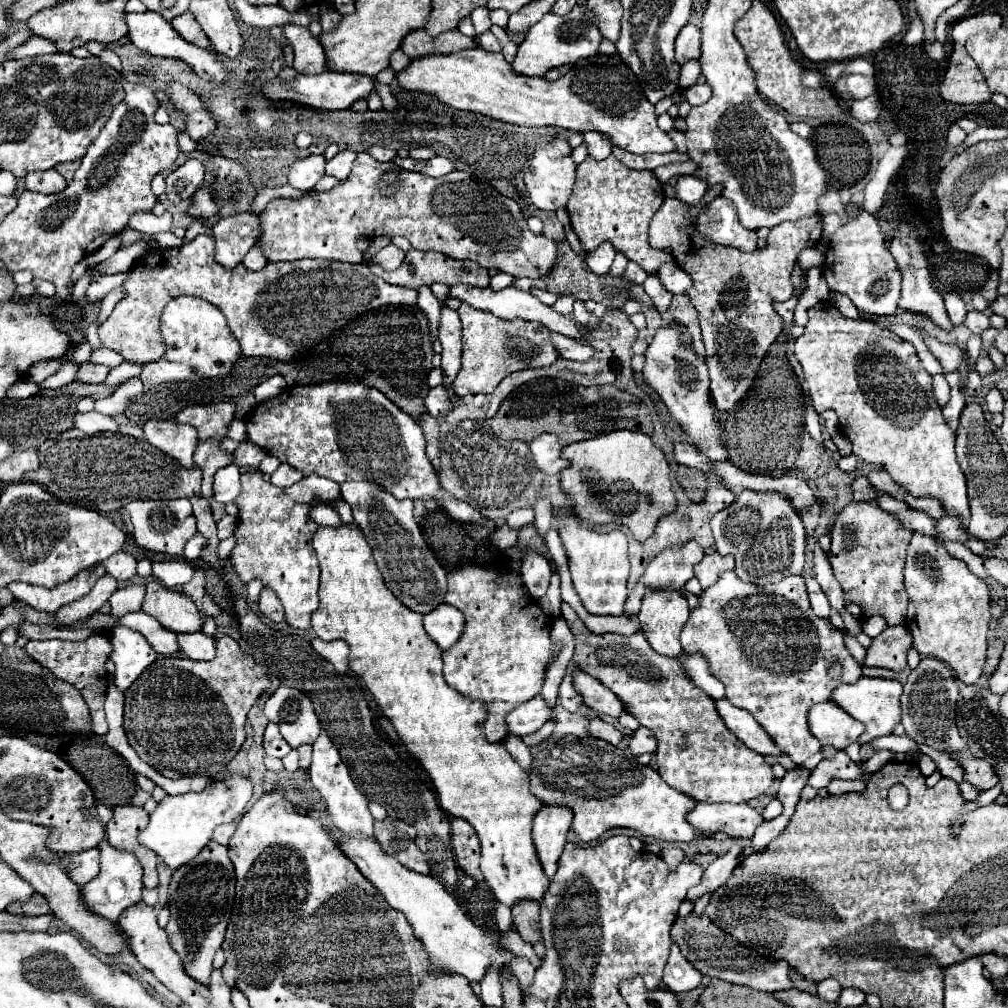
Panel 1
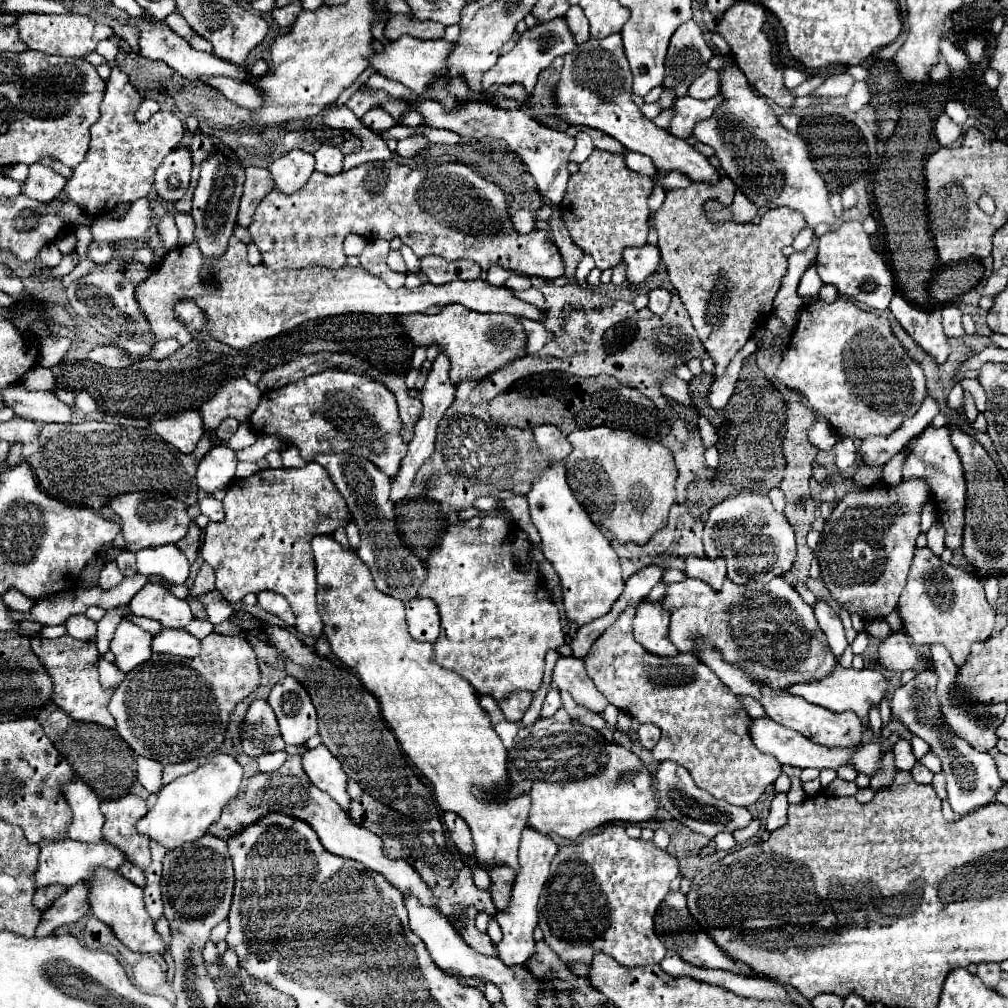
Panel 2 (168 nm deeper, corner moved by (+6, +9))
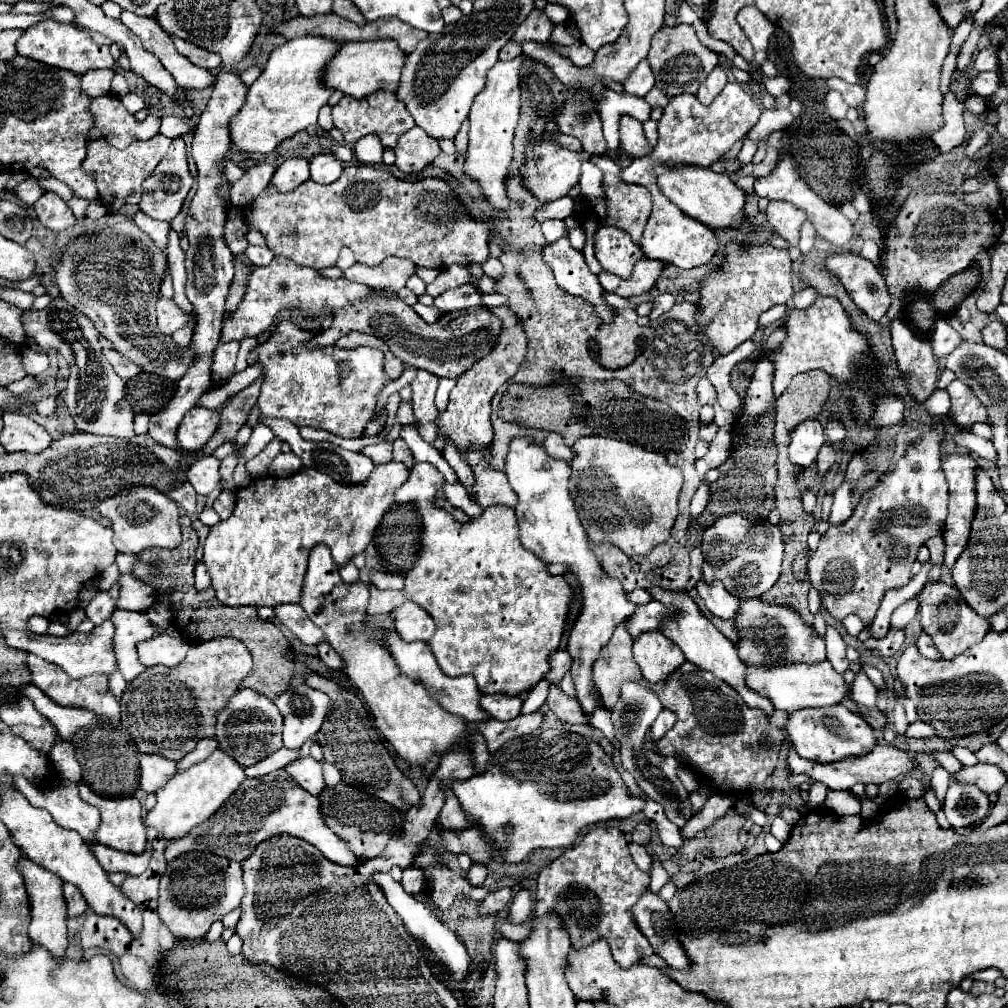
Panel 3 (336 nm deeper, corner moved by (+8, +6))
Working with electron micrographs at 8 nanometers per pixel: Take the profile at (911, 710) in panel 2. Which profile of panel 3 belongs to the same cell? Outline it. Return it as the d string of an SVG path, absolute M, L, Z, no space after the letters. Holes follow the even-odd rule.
M951 774L949 790L945 796L943 810L951 828L975 828L983 822L991 808L989 796L979 792L975 784L959 784L957 776Z

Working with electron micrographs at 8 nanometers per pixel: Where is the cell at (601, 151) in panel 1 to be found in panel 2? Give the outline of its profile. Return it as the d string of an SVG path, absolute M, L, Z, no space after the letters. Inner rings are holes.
M577 133L577 145L575 145L575 149L573 149L573 153L569 155L569 161L573 161L573 163L577 163L577 165L581 165L587 157L589 157L589 153L593 151L593 143L591 143L591 137L587 135L587 133Z

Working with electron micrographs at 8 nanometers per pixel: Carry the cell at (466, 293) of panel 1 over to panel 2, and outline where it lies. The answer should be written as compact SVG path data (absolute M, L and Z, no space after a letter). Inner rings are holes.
M231 237L229 241L229 249L225 251L225 257L221 257L221 261L215 263L215 271L217 271L217 289L207 287L203 281L199 281L199 271L201 271L201 263L205 261L205 257L201 257L201 251L197 249L197 243L193 241L191 245L183 245L183 247L175 247L173 251L169 251L163 257L163 267L159 269L159 273L149 275L147 281L143 281L137 287L137 301L153 329L153 333L157 335L157 339L177 339L181 345L187 345L191 341L191 331L187 327L181 325L181 321L177 321L173 305L181 299L189 299L193 301L197 307L201 307L201 311L207 317L207 325L205 329L211 333L213 339L227 343L231 347L243 349L249 347L257 341L265 341L271 337L277 337L283 331L291 331L295 327L299 327L305 321L311 319L319 319L319 317L331 317L331 315L347 315L347 313L371 313L371 315L403 315L403 313L425 313L427 307L431 305L453 305L459 303L471 311L479 311L479 313L511 313L511 315L519 315L519 317L527 317L527 319L537 319L543 321L543 311L539 311L537 307L519 301L517 297L513 297L511 289L507 287L493 287L483 279L475 279L475 281L451 281L449 285L433 285L433 283L425 283L421 287L415 289L389 289L381 279L373 277L371 273L365 273L365 269L359 267L349 267L343 265L341 269L283 269L283 271L269 271L263 263L261 265L249 265L247 261L247 245L243 241L239 241L237 237Z

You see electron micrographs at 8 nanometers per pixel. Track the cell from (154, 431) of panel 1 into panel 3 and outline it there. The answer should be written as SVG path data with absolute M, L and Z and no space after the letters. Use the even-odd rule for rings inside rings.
M201 406L191 408L177 428L179 448L183 448L185 452L201 450L211 438L211 434L217 430L217 426L219 426L217 410L207 410Z

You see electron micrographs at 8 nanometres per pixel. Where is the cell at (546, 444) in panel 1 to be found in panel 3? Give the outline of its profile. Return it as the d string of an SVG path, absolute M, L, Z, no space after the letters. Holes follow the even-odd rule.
M549 432L545 436L543 448L547 448L549 456L553 456L553 458L561 458L561 460L567 460L567 462L573 458L573 450L569 446L565 446L563 438L559 434L555 434L555 432Z

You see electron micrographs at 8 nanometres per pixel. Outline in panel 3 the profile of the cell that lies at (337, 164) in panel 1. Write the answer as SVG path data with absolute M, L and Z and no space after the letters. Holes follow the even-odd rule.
M323 152L311 158L311 180L319 184L331 184L343 174L343 164L335 158L335 154Z

